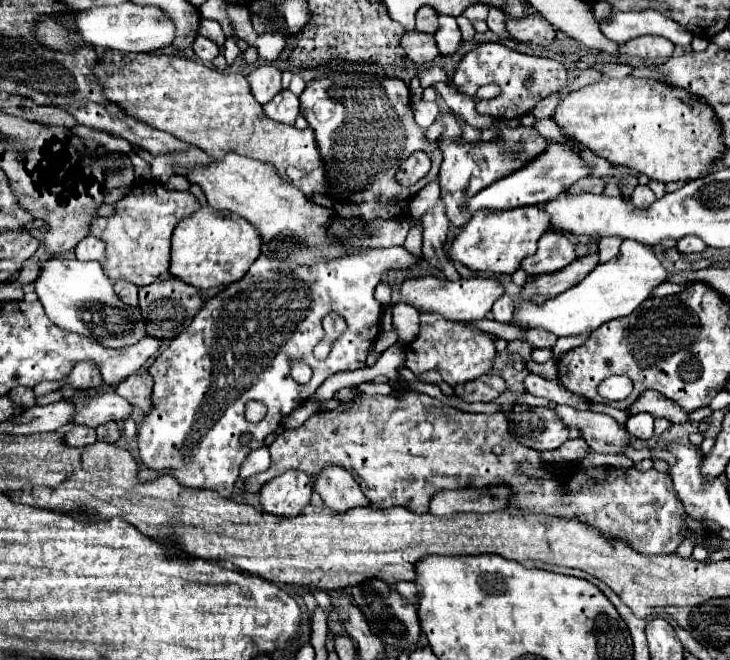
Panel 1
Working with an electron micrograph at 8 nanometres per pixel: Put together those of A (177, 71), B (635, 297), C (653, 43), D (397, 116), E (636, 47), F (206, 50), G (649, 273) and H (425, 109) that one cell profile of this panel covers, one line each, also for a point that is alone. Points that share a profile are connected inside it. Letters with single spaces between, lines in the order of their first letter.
A
B G
C E
D
F
H

